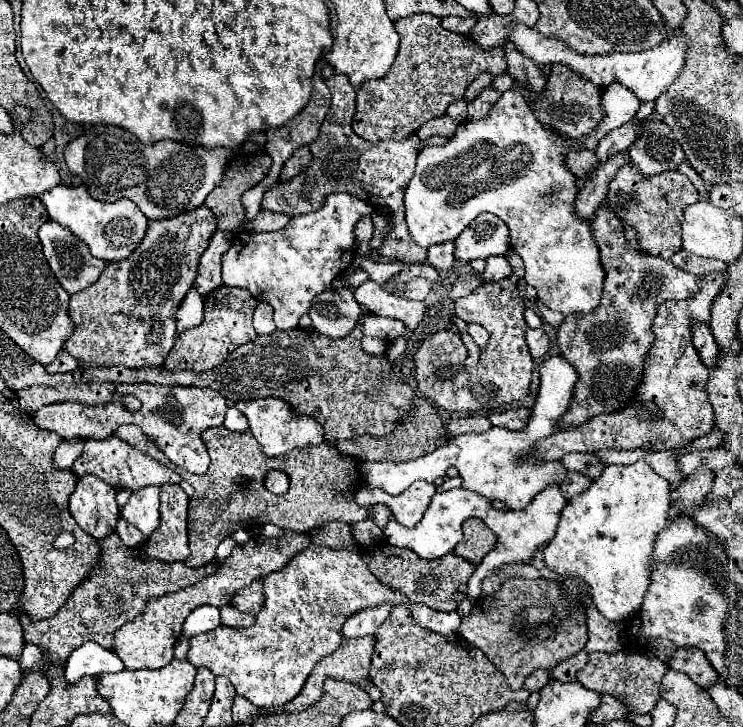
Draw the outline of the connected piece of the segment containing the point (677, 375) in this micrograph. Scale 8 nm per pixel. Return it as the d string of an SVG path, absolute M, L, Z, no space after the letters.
M727 273L707 275L703 289L687 301L663 301L659 305L657 317L653 319L655 341L645 357L643 377L635 389L635 397L627 407L615 413L601 413L591 417L587 423L571 429L561 429L549 435L539 443L539 459L561 461L563 455L573 451L601 451L601 449L651 449L651 451L669 451L681 449L691 439L703 437L713 429L713 407L707 399L707 379L709 369L699 359L691 343L689 321L709 319L709 307L717 293L723 289Z

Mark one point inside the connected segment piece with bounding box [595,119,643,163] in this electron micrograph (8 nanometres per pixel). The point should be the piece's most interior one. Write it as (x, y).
(619, 139)

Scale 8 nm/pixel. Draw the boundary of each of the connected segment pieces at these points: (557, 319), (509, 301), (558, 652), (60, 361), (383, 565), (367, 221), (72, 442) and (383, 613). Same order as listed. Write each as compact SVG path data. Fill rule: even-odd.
M539 300L535 302L535 306L539 309L541 312L543 319L549 323L554 328L558 328L560 324L562 323L564 316L561 313L558 313L558 311L553 311L543 305Z
M513 251L507 253L507 261L511 263L511 267L515 271L511 277L505 277L495 283L485 283L485 285L477 287L471 295L455 301L457 317L461 317L465 323L481 323L481 327L485 327L489 331L489 343L481 351L479 365L475 369L467 369L469 379L463 383L439 381L437 379L439 349L437 349L437 345L427 347L427 339L421 343L421 349L415 353L415 377L417 377L419 393L423 393L435 405L439 405L447 411L469 409L469 411L497 413L497 411L507 409L509 405L515 405L517 401L521 401L529 395L535 361L525 343L525 331L527 331L527 323L523 319L525 299L517 287L517 281L523 277L525 271L523 271L523 261L519 257L515 257Z
M509 579L503 583L503 587L497 591L493 599L477 599L475 601L475 611L471 613L469 619L465 619L459 627L459 633L479 647L493 665L503 671L509 689L519 691L525 677L533 673L535 669L547 669L555 667L559 661L579 653L583 645L587 643L587 623L585 623L585 611L579 609L569 609L565 601L561 599L561 587L555 579ZM529 603L553 603L553 607L559 611L561 625L553 641L549 643L535 643L529 645L525 639L521 639L513 627L517 611L523 611L523 607L529 607Z
M59 351L57 359L51 365L47 365L45 369L49 373L67 373L67 371L73 371L77 367L79 367L79 363L75 363L75 359L71 359L71 355L67 355L67 351Z
M377 543L375 547L361 547L359 549L363 561L369 565L375 577L383 579L383 583L403 591L411 601L423 603L437 611L455 611L459 601L467 597L467 581L475 573L477 565L473 561L467 561L455 553L439 557L439 559L423 559L415 555L415 551L405 547L393 547L383 543Z
M362 217L355 227L357 241L369 241L372 238L374 226L371 217Z
M63 439L61 445L55 449L55 467L71 469L73 461L81 455L83 441L79 439Z
M383 605L383 607L371 607L367 611L359 611L359 613L351 615L351 619L347 619L343 625L343 637L357 639L357 637L373 635L379 629L379 625L387 619L389 611L391 611L391 607Z

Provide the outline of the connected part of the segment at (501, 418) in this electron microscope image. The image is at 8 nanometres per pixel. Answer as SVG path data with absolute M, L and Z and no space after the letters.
M521 407L521 409L511 409L511 411L505 411L505 413L499 413L499 415L491 415L489 419L497 427L523 431L527 427L527 423L529 423L529 417L531 417L531 411Z

